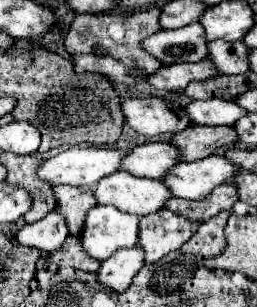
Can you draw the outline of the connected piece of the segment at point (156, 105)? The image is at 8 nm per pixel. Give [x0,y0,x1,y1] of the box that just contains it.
[121,96,191,136]

